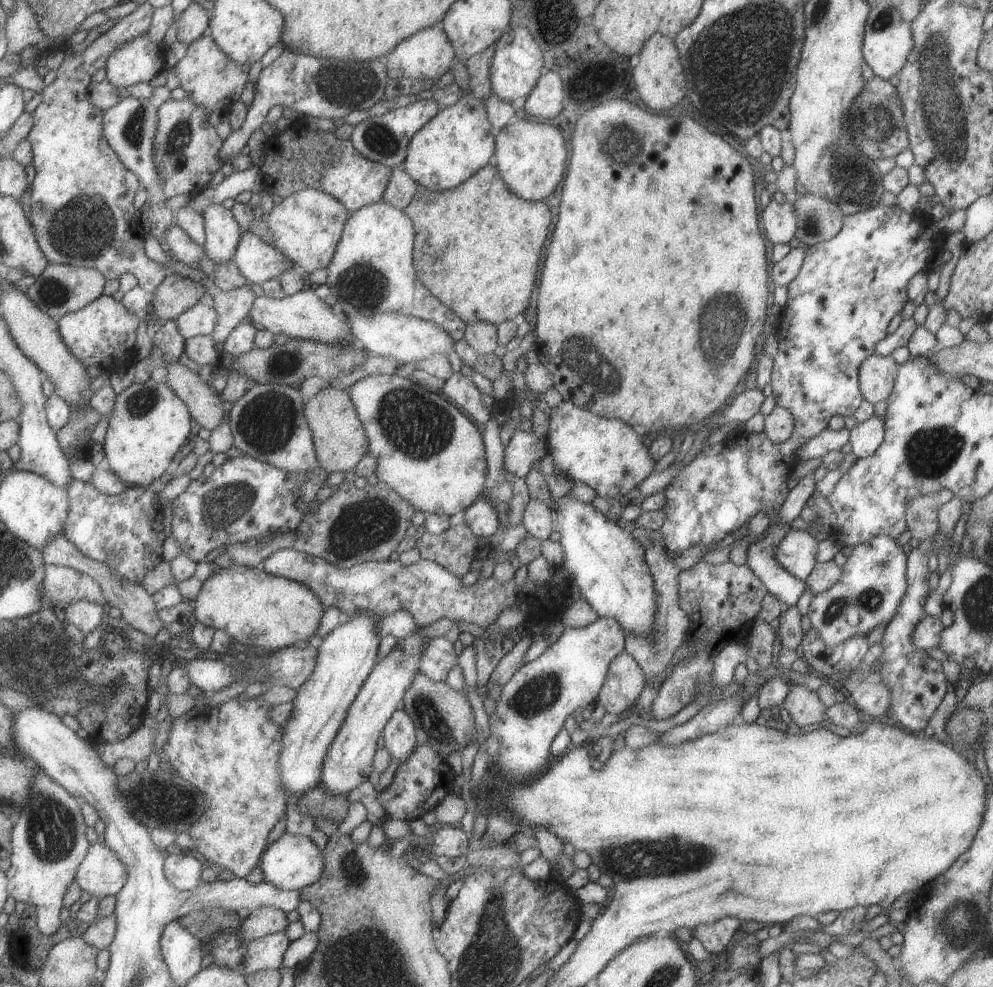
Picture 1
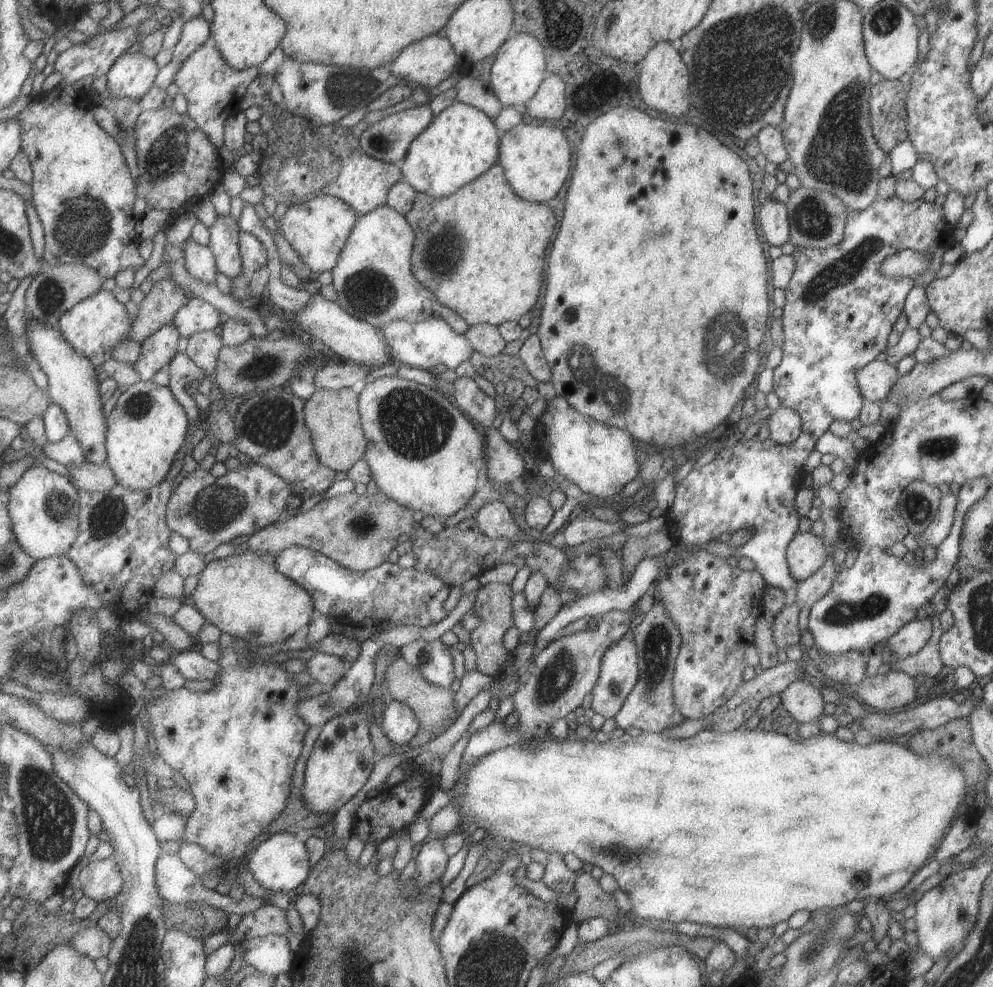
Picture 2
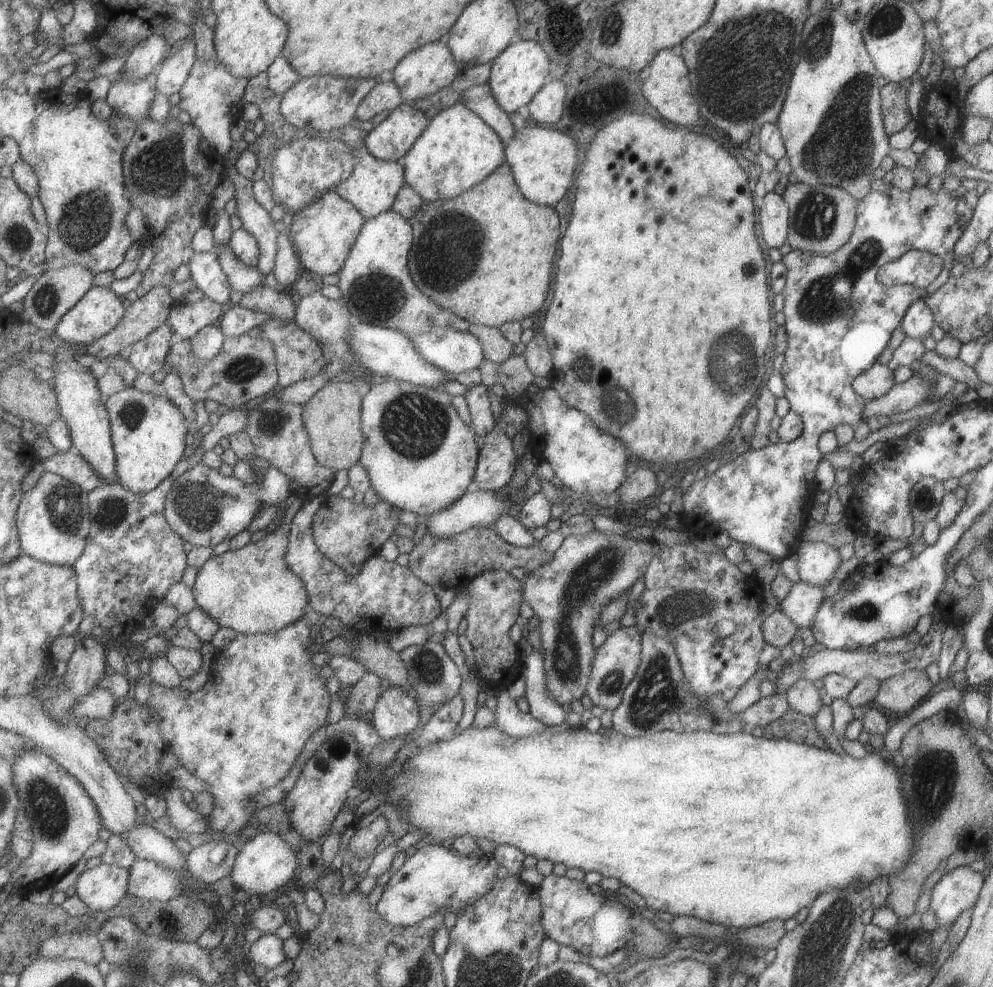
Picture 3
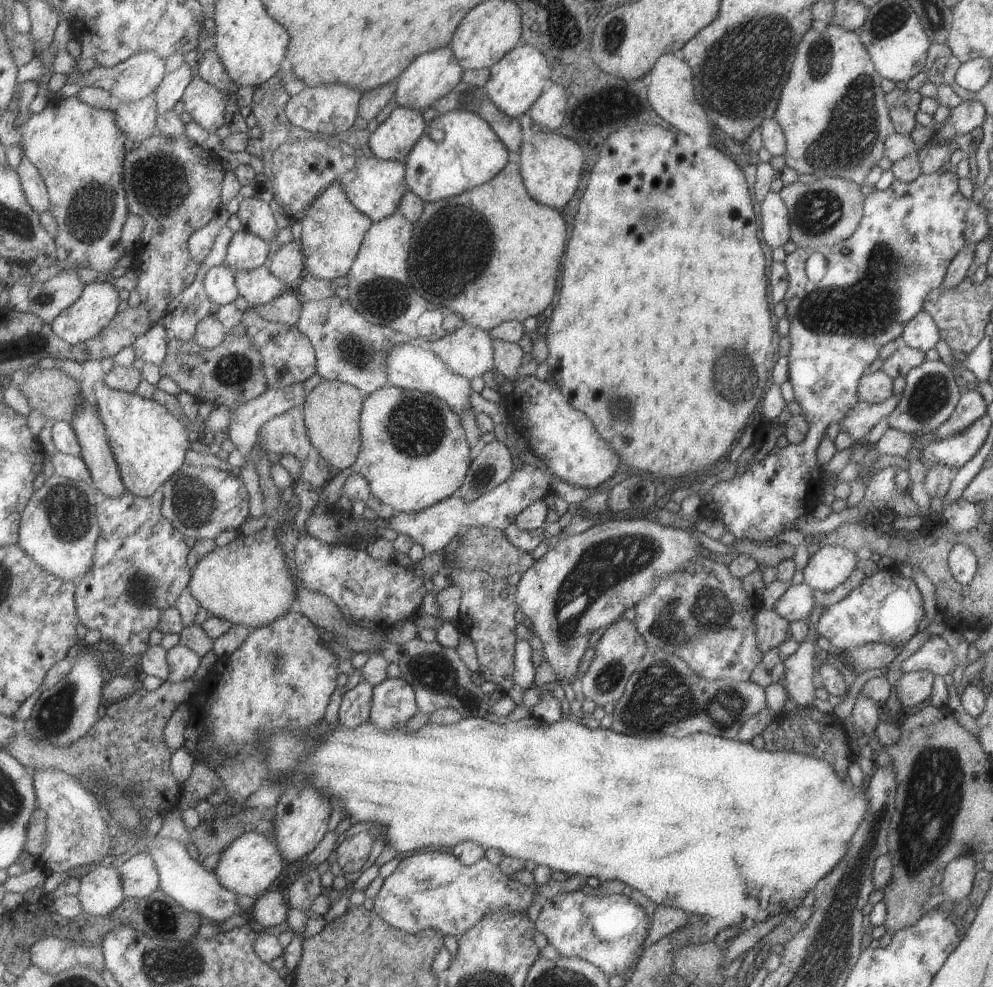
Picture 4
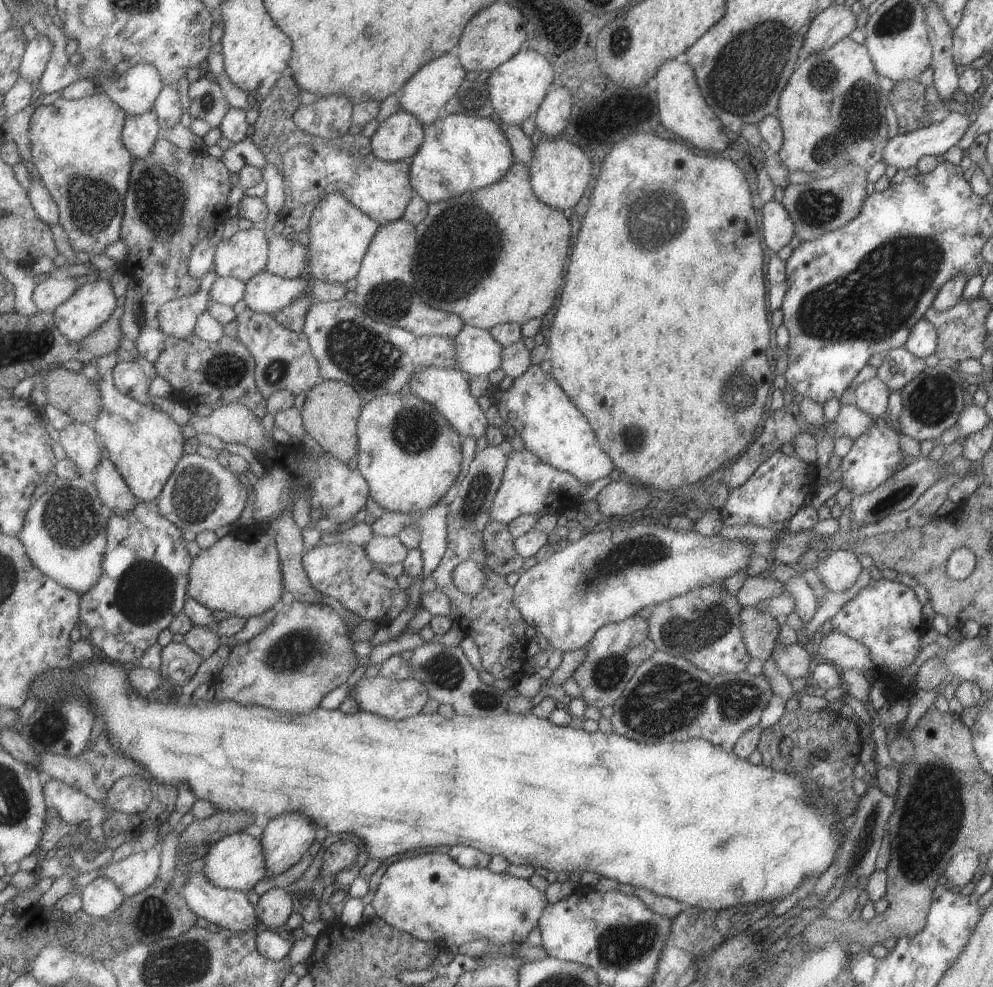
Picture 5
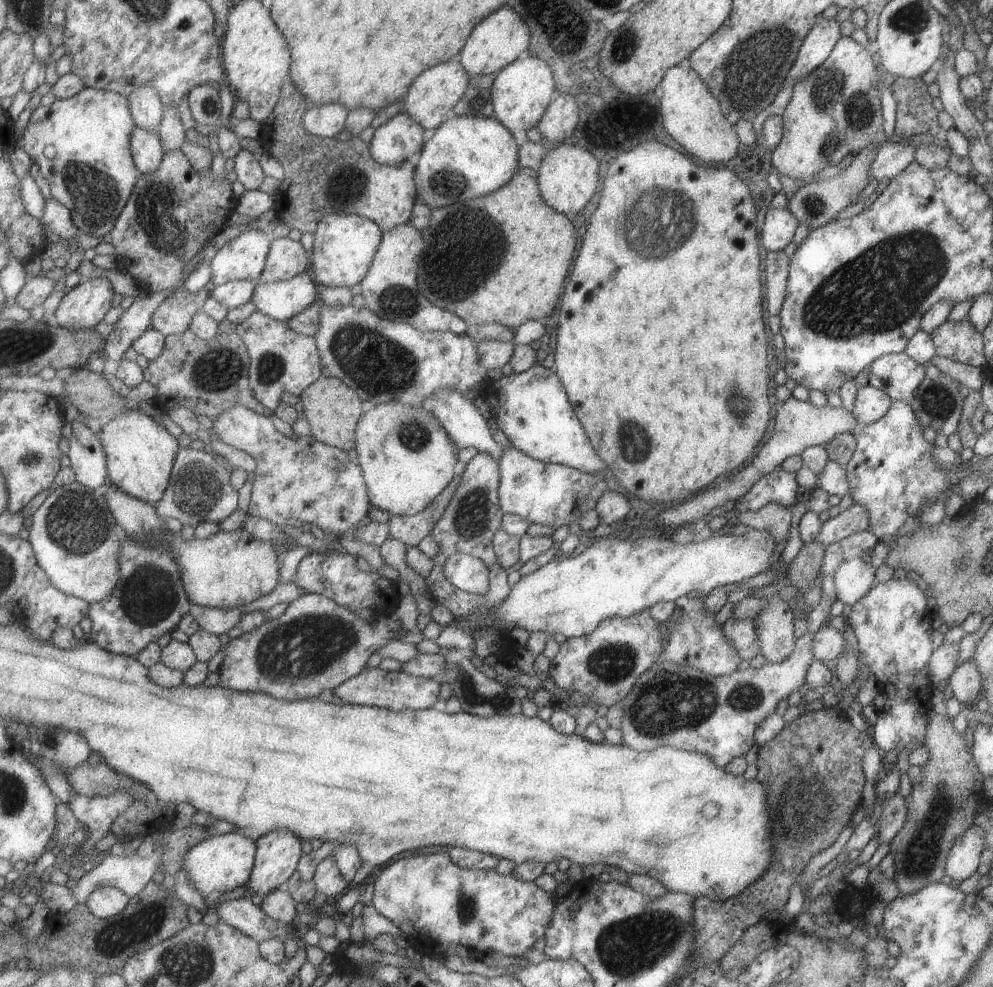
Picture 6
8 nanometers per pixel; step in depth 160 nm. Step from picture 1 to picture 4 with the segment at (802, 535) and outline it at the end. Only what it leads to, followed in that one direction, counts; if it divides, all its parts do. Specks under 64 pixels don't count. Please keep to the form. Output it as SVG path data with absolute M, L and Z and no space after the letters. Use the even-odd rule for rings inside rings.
M823 545L817 548L808 558L805 567L802 569L803 582L807 583L812 589L823 592L833 590L842 582L847 580L850 572L855 570L855 562L858 558L854 552L837 545Z

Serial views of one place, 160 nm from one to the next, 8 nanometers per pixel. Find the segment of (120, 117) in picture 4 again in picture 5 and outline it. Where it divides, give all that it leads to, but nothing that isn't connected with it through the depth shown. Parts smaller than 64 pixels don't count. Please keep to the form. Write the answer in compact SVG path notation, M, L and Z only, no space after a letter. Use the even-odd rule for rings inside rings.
M152 109L140 116L128 114L123 128L123 140L135 160L145 160L157 140L162 138L162 129L157 112Z

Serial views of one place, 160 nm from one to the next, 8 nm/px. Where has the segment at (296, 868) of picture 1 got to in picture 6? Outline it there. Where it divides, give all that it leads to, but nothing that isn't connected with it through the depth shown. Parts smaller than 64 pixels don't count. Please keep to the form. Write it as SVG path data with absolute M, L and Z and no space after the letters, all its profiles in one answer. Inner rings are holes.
M238 829L226 830L222 835L211 836L209 840L191 848L185 856L183 869L189 872L191 884L206 898L229 893L247 885L257 864L258 844L255 837Z

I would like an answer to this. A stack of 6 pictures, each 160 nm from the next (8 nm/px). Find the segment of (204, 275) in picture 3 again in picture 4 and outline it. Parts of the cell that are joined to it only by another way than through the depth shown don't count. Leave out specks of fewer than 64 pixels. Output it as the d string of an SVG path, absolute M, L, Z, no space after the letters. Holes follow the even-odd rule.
M225 265L212 266L204 283L216 307L235 302L242 296L237 286L236 273Z

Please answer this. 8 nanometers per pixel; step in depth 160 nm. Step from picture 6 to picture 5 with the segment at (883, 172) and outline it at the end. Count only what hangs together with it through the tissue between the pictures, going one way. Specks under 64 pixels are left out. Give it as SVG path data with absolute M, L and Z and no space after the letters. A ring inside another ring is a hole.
M971 111L966 114L958 114L957 112L949 112L941 122L930 124L930 126L907 132L907 134L896 134L889 138L885 143L882 153L882 162L889 166L894 166L896 169L909 169L915 167L920 157L931 155L938 157L952 146L957 145L969 124L973 121Z

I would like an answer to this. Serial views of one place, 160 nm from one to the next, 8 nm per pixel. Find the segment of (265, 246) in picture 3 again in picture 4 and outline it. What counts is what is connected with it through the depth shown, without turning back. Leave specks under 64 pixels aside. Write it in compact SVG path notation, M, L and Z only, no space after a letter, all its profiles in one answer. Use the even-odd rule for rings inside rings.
M242 197L239 200L237 216L241 220L244 229L270 241L273 234L279 230L277 220L273 216L273 208L269 206L267 201L257 197Z

